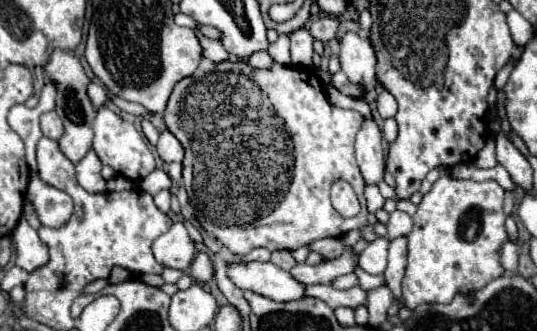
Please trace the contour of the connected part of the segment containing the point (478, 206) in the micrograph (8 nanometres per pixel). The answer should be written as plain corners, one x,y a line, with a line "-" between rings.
439,177
431,191
423,195
413,215
413,231
407,235
409,263
403,277
401,303
415,309
421,303
449,303
457,291
471,291
483,287
489,279
503,275
499,263
499,247
507,237
503,213
503,187
497,181
459,181
453,177

